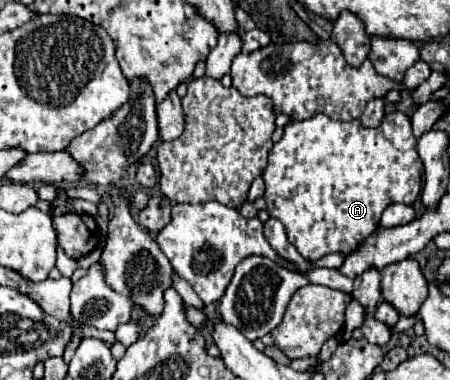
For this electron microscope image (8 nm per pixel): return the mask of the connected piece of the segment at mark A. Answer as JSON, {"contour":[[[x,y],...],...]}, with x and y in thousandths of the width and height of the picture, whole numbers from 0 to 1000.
{"contour":[[[889,289],[880,295],[867,295],[853,305],[849,326],[836,332],[836,337],[813,337],[804,332],[800,316],[778,316],[778,321],[760,321],[760,316],[738,316],[729,311],[724,300],[702,300],[698,311],[689,316],[676,316],[676,321],[649,321],[631,337],[631,358],[622,374],[609,379],[604,400],[600,400],[600,416],[596,416],[596,437],[591,437],[591,453],[582,458],[587,463],[587,484],[591,484],[591,500],[587,500],[587,526],[596,537],[596,563],[618,574],[636,611],[640,611],[640,632],[658,647],[658,658],[689,689],[702,689],[711,684],[716,674],[724,668],[738,668],[738,663],[787,663],[796,647],[809,642],[809,632],[844,595],[844,568],[849,558],[862,547],[862,532],[893,532],[893,537],[916,537],[929,511],[936,508],[938,495],[938,426],[929,421],[929,400],[924,400],[924,358],[916,353],[916,332],[911,332],[911,311],[902,300],[893,300]]]}

